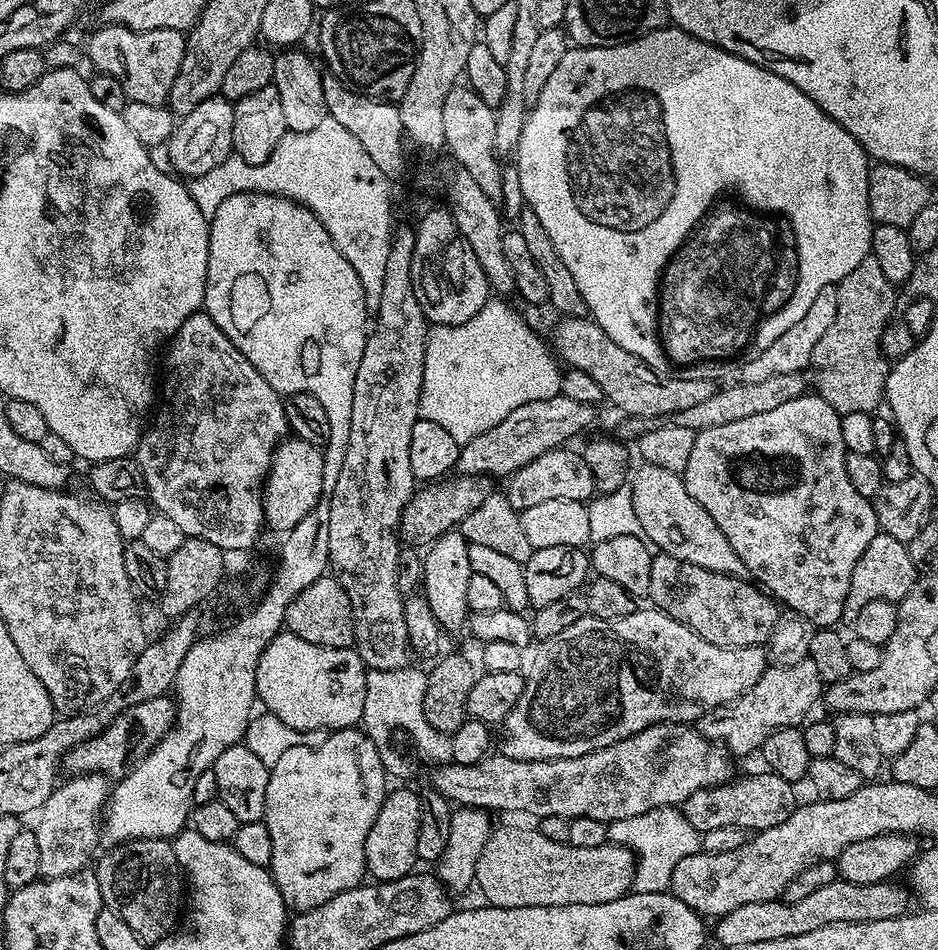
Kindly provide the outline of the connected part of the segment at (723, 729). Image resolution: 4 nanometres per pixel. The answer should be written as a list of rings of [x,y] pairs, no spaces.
[[[803,660],[789,668],[769,666],[746,694],[707,712],[698,722],[700,734],[715,744],[723,744],[733,757],[748,756],[755,748],[756,751],[763,749],[764,739],[771,732],[803,725],[809,719],[808,711],[818,704],[825,687],[818,666],[814,666],[812,660]]]

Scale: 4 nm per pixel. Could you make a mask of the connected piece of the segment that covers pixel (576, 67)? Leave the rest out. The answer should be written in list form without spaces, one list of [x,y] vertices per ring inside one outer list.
[[[665,26],[640,36],[629,44],[609,48],[569,47],[566,58],[558,62],[558,70],[550,74],[550,82],[542,86],[538,98],[531,105],[528,121],[522,126],[522,138],[516,147],[514,161],[518,174],[521,175],[525,205],[532,208],[534,214],[538,214],[538,222],[542,222],[546,234],[550,234],[550,242],[554,242],[554,250],[562,254],[562,262],[566,262],[570,274],[574,274],[578,290],[588,307],[588,316],[608,335],[610,342],[618,342],[622,350],[630,350],[634,358],[642,358],[642,362],[646,362],[655,372],[661,374],[667,373],[670,368],[670,361],[658,339],[658,289],[662,273],[668,267],[668,261],[679,252],[680,245],[692,235],[697,225],[717,203],[716,195],[719,192],[733,188],[734,191],[740,192],[739,199],[745,205],[764,214],[781,212],[796,235],[796,256],[800,259],[800,273],[796,276],[796,285],[793,286],[788,301],[777,312],[772,312],[769,316],[767,313],[757,323],[750,345],[752,356],[762,354],[766,346],[772,345],[781,334],[786,334],[786,330],[791,330],[810,311],[810,305],[822,290],[839,284],[840,280],[846,278],[846,274],[850,274],[850,270],[854,270],[854,266],[858,266],[858,262],[865,260],[872,251],[874,221],[868,209],[870,157],[863,146],[838,122],[834,122],[834,118],[824,113],[809,96],[802,94],[802,90],[794,86],[794,82],[786,82],[786,78],[746,58],[730,54],[710,42],[702,42],[675,26]]]

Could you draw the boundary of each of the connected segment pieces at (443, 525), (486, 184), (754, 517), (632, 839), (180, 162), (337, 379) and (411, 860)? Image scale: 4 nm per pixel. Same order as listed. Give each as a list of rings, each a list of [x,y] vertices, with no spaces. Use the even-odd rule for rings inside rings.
[[[456,474],[453,477],[453,480],[444,478],[439,482],[425,483],[421,492],[420,489],[413,491],[408,505],[404,507],[398,529],[405,545],[427,546],[444,532],[453,531],[464,521],[466,514],[470,514],[470,510],[476,509],[477,506],[482,506],[482,502],[486,502],[486,498],[493,491],[493,481],[483,476]]]
[[[457,86],[446,94],[446,102],[442,102],[442,130],[447,151],[452,151],[452,160],[461,164],[465,170],[478,182],[478,187],[486,194],[486,198],[499,201],[502,194],[502,174],[500,173],[501,161],[496,154],[494,146],[494,118],[496,109],[491,108],[469,86]]]
[[[805,394],[794,398],[794,402],[785,402],[784,405],[769,410],[767,414],[754,414],[751,418],[740,419],[739,422],[726,422],[726,426],[707,428],[696,433],[694,450],[690,450],[690,462],[686,462],[686,470],[682,473],[690,498],[694,498],[694,502],[698,502],[706,510],[706,514],[710,514],[714,522],[718,522],[718,530],[726,534],[726,542],[734,546],[734,554],[742,558],[748,576],[759,587],[771,593],[785,609],[802,614],[817,629],[830,628],[844,620],[846,594],[850,594],[850,578],[854,578],[854,566],[858,566],[858,558],[862,558],[866,546],[870,546],[871,540],[880,531],[875,503],[854,490],[854,485],[850,483],[850,474],[846,472],[849,451],[842,442],[840,417],[841,413],[836,412],[830,402],[815,394]]]
[[[676,806],[646,810],[646,814],[618,818],[608,824],[609,841],[629,848],[636,856],[636,877],[632,880],[632,888],[637,892],[669,891],[674,866],[678,866],[682,858],[690,858],[701,851],[701,835],[701,832],[694,830],[694,826],[690,826],[690,822],[686,822],[683,811]]]
[[[219,94],[211,96],[206,98],[206,102],[194,106],[194,110],[190,110],[190,114],[183,116],[173,127],[172,136],[166,145],[168,163],[173,173],[185,176],[184,178],[201,176],[206,174],[206,170],[214,170],[218,162],[233,155],[232,131],[235,112],[233,105],[233,101],[227,100],[224,96]]]
[[[239,192],[222,202],[218,210],[210,217],[208,226],[208,273],[206,274],[206,290],[204,291],[203,311],[214,318],[216,325],[230,338],[230,342],[241,352],[270,382],[270,386],[281,394],[309,392],[326,406],[326,415],[330,421],[330,442],[328,448],[343,452],[350,442],[350,414],[354,414],[354,374],[358,374],[358,366],[362,362],[362,350],[370,335],[370,309],[366,306],[366,298],[362,290],[362,282],[358,274],[354,274],[354,266],[342,258],[338,246],[330,238],[326,226],[303,204],[289,200],[286,196],[275,196],[265,192]]]
[[[396,788],[385,795],[382,810],[378,810],[378,818],[374,818],[370,834],[366,834],[364,867],[373,881],[397,880],[417,867],[419,809],[420,792],[417,789]]]

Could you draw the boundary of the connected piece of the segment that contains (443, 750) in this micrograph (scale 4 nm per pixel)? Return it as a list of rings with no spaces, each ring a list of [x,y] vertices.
[[[415,666],[399,668],[398,670],[369,671],[366,678],[366,706],[362,731],[374,741],[377,746],[385,746],[396,736],[396,731],[401,728],[412,739],[412,744],[428,760],[433,760],[433,765],[439,766],[451,761],[450,742],[451,735],[446,732],[434,730],[430,722],[426,722],[424,713],[424,699],[428,685],[428,672],[419,672]]]

